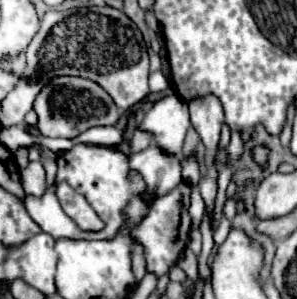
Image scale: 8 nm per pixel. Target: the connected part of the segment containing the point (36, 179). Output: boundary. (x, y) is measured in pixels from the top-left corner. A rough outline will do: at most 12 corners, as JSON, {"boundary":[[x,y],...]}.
{"boundary":[[29,162],[21,172],[25,194],[45,192],[45,168],[41,162]]}

